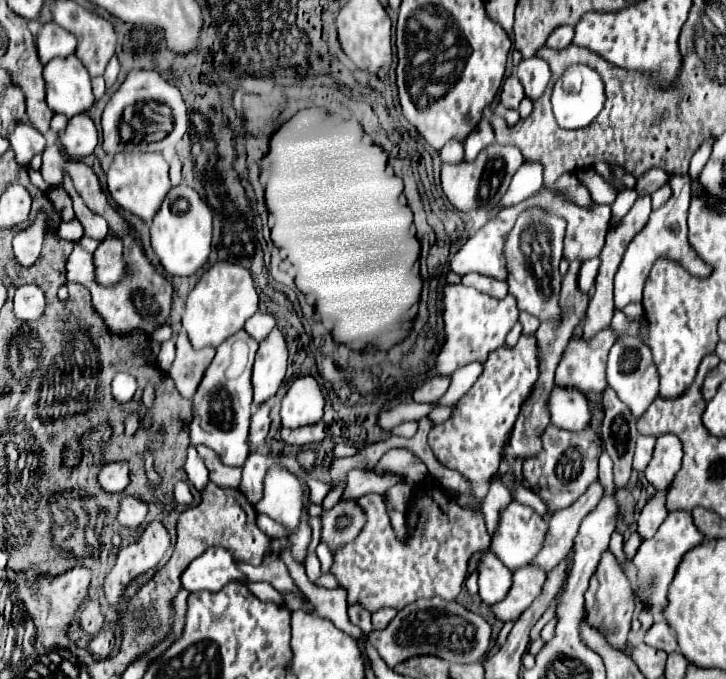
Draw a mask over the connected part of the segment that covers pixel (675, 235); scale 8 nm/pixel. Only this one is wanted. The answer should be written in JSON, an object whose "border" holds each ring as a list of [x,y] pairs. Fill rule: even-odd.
{"border":[[[669,174],[669,186],[673,190],[671,198],[661,206],[659,210],[651,212],[649,222],[645,224],[643,230],[635,234],[631,240],[623,262],[615,274],[615,308],[623,308],[631,302],[641,302],[643,286],[649,276],[649,270],[661,254],[673,254],[673,258],[681,258],[681,264],[691,272],[691,274],[709,274],[709,266],[705,266],[691,250],[687,242],[687,208],[689,208],[689,198],[691,198],[691,178],[681,176],[681,174]]]}

